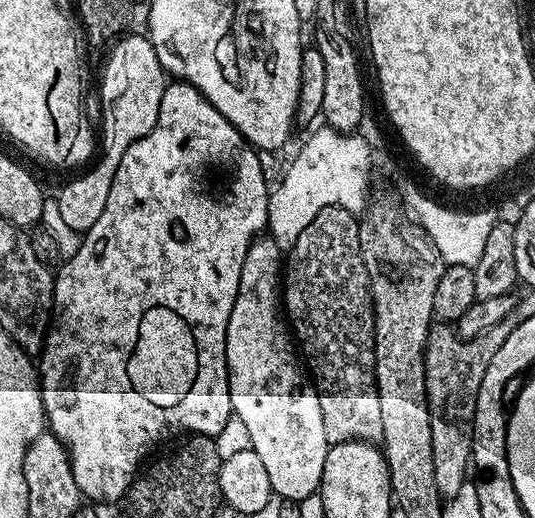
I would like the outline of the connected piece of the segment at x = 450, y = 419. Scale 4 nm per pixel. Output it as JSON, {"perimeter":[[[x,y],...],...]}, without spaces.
{"perimeter":[[[507,319],[496,323],[483,337],[464,341],[449,324],[431,328],[426,341],[426,398],[430,408],[432,427],[432,463],[436,473],[436,487],[443,499],[449,499],[460,491],[471,472],[474,456],[474,412],[476,395],[480,391],[480,379],[492,363],[492,355],[500,351],[500,343],[508,339],[515,322]]]}

